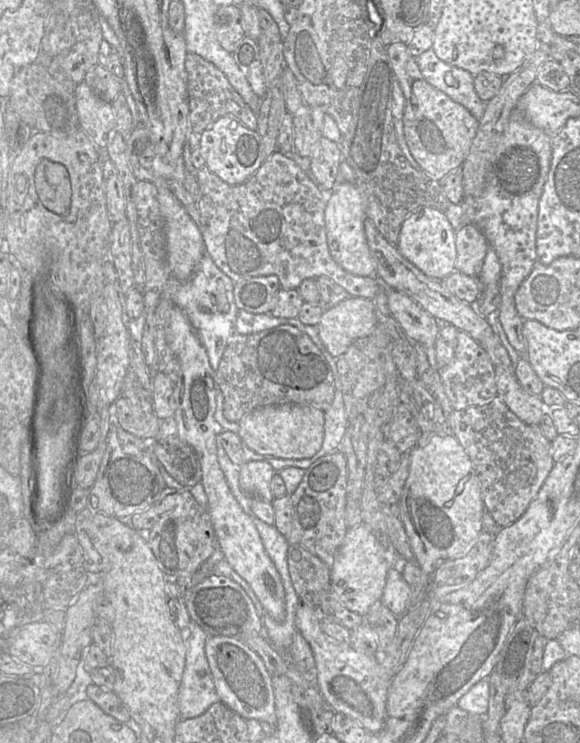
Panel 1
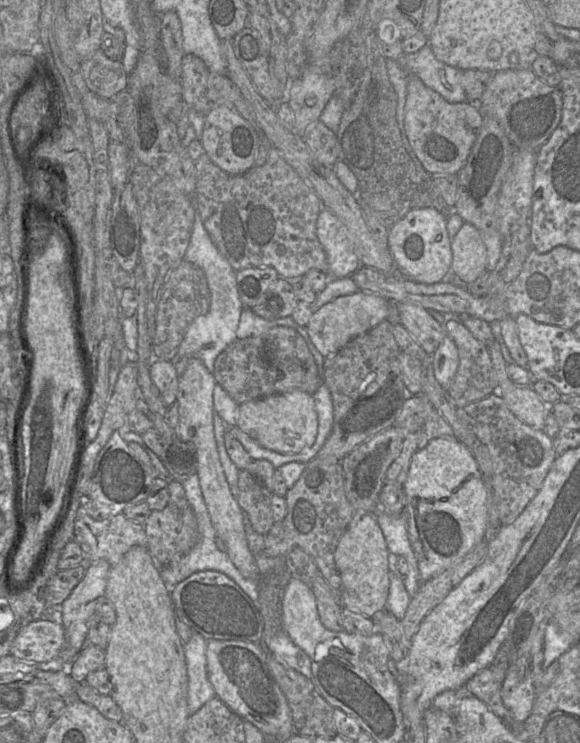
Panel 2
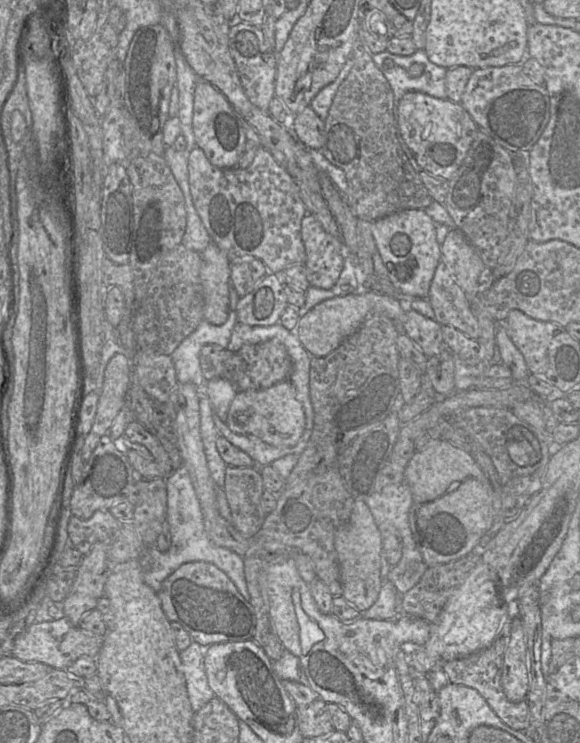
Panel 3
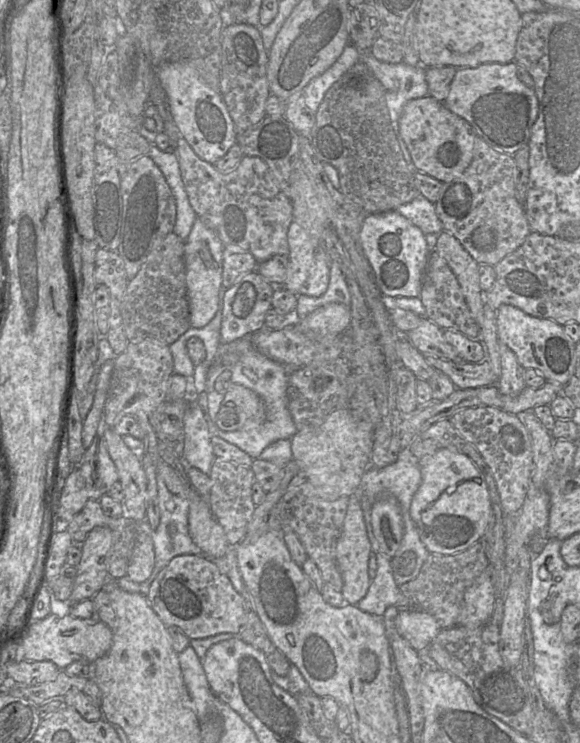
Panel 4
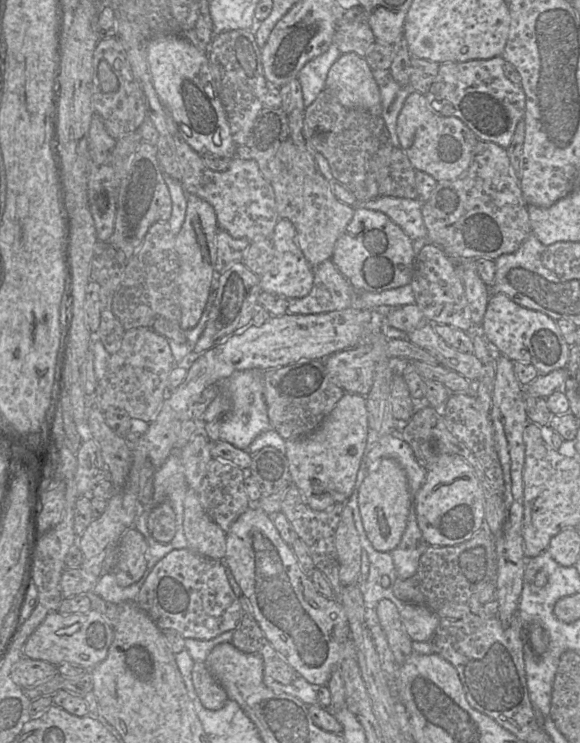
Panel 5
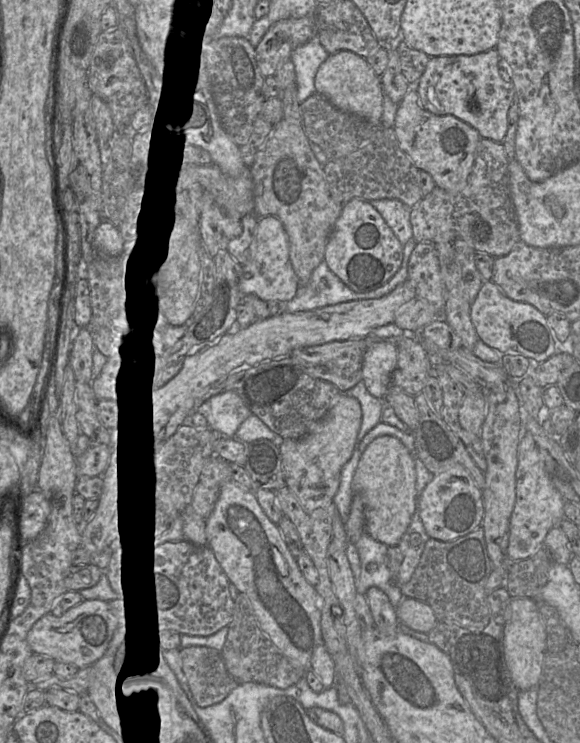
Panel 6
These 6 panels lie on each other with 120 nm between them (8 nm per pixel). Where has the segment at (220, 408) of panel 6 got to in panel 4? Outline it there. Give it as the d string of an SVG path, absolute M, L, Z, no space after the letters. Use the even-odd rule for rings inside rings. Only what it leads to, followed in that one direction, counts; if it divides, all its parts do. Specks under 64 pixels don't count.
M250 336L241 337L235 341L232 341L228 344L222 344L220 346L219 358L209 368L206 377L205 391L208 396L209 415L209 417L206 417L206 420L208 422L211 436L218 436L228 443L236 445L239 449L246 452L254 460L258 459L262 452L274 442L282 439L291 440L291 438L297 433L297 428L288 409L287 388L290 367L285 367L284 365L259 352L257 349L255 349L249 337ZM234 384L242 385L254 391L261 398L264 403L264 420L262 422L247 422L241 430L225 432L220 430L215 422L225 395L229 388Z

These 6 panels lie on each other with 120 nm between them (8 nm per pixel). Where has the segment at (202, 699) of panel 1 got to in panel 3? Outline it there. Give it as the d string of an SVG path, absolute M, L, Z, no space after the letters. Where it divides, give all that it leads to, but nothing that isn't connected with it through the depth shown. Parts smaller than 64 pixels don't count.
M193 641L186 650L180 652L188 698L194 713L216 697L206 676L205 648Z

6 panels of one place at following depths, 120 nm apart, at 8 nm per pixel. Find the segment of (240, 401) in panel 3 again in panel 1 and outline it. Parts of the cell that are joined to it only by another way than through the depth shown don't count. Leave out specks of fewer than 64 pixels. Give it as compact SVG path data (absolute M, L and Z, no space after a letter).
M306 404L260 407L246 414L238 423L242 441L254 452L272 458L311 458L320 450L324 440L324 412Z

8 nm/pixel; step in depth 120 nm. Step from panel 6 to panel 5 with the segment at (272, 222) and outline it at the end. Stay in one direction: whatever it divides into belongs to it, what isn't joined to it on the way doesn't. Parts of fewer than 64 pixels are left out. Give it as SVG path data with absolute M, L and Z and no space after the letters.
M280 219L274 228L271 242L274 257L269 270L259 277L262 291L283 296L288 300L307 296L313 288L314 268L297 244L294 225L287 219Z

